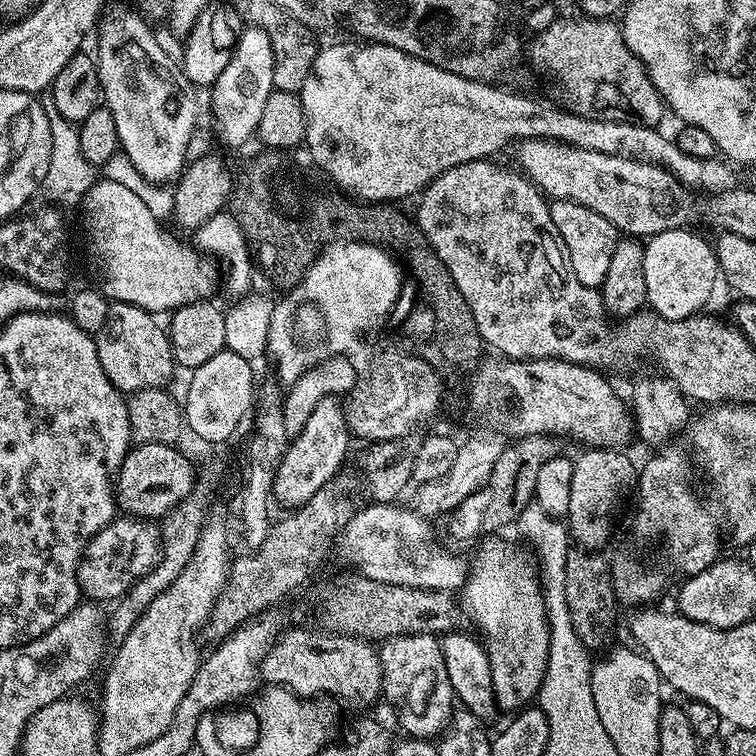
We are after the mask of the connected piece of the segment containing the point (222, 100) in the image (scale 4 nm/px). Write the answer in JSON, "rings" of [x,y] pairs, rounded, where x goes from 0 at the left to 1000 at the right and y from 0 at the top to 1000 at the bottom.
{"rings":[[[323,34],[307,67],[299,93],[278,112],[280,122],[280,153],[286,157],[286,169],[291,173],[291,185],[296,190],[323,190],[337,181],[339,168],[347,156],[347,144],[352,130],[357,130],[362,108],[362,61],[357,45],[345,37]]]}

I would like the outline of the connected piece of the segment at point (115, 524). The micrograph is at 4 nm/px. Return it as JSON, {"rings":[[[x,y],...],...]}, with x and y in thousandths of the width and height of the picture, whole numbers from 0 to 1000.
{"rings":[[[155,685],[116,714],[101,751],[107,784],[122,796],[152,796],[212,741],[212,693],[184,685]]]}

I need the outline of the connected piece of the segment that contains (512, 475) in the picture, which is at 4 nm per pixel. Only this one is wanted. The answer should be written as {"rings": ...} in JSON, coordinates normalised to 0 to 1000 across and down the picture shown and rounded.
{"rings":[[[690,577],[668,586],[659,611],[653,611],[653,622],[648,622],[644,638],[631,651],[622,653],[622,659],[606,664],[598,677],[591,679],[594,712],[630,717],[656,706],[660,698],[671,693],[681,694],[690,675],[705,665],[717,611],[728,611],[728,606],[742,602],[741,587],[742,583],[734,577]]]}

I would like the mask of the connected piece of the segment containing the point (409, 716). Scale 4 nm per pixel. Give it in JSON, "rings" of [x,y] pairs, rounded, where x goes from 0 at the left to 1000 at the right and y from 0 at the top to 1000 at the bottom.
{"rings":[[[557,839],[554,841],[517,841],[501,853],[503,885],[505,886],[507,925],[513,925],[516,935],[524,940],[524,952],[536,963],[538,972],[545,976],[577,976],[593,962],[601,940],[601,922],[595,897],[590,897],[590,876],[585,876],[582,848],[575,840]]]}

